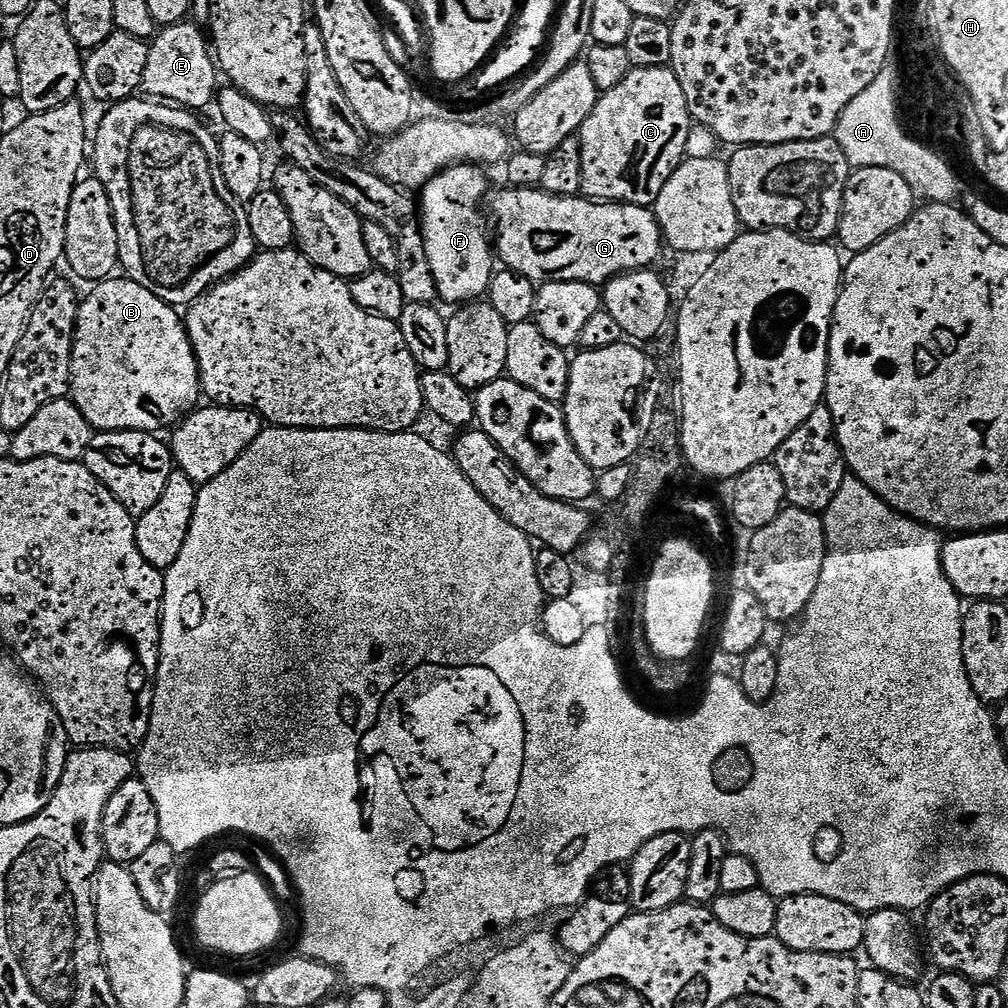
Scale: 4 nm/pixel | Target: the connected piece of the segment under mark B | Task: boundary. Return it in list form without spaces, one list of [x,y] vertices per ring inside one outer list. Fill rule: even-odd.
[[[109,278],[83,297],[72,355],[74,403],[100,432],[150,432],[171,429],[201,403],[202,373],[188,329],[175,307],[157,296],[147,283]]]

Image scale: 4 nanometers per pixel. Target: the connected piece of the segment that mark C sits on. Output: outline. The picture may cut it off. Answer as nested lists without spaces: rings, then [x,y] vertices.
[[[633,67],[621,84],[601,95],[596,109],[580,127],[578,135],[584,164],[581,176],[583,195],[589,200],[623,202],[652,208],[666,182],[670,182],[670,178],[686,159],[684,152],[693,125],[694,112],[688,103],[688,93],[684,91],[684,81],[671,67]]]

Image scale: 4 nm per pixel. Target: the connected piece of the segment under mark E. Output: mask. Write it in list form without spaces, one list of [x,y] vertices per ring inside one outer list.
[[[181,22],[169,24],[159,29],[158,35],[151,41],[150,58],[146,64],[144,75],[143,91],[149,97],[159,98],[164,102],[171,102],[179,107],[189,110],[201,110],[208,103],[215,101],[218,96],[218,83],[216,84],[216,72],[218,64],[214,59],[213,49],[210,47],[210,40],[204,37],[201,25],[196,22]]]

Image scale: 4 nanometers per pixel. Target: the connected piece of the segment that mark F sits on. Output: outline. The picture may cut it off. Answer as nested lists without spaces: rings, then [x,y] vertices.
[[[471,162],[454,164],[444,172],[436,175],[430,183],[425,184],[418,204],[422,209],[422,227],[424,229],[424,245],[430,262],[432,273],[436,278],[436,291],[453,306],[469,305],[473,301],[489,295],[492,280],[498,273],[498,255],[494,247],[493,237],[488,237],[488,228],[484,225],[484,216],[480,213],[480,203],[488,192],[488,176],[483,167]]]

